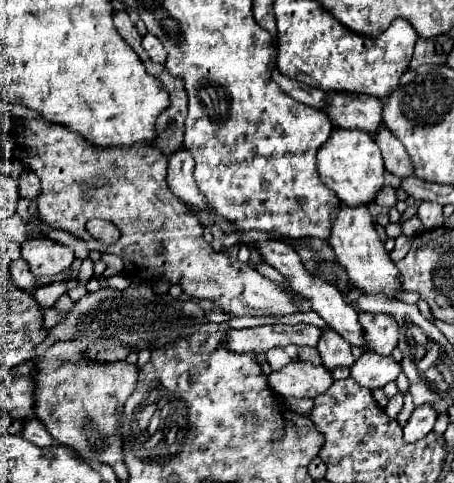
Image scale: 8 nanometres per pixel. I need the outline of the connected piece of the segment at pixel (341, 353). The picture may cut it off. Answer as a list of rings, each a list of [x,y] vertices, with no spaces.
[[[321,329],[321,337],[317,343],[317,351],[323,357],[323,367],[325,369],[335,369],[335,367],[349,367],[353,365],[353,355],[351,347],[343,341],[341,335],[337,335],[331,329]]]

